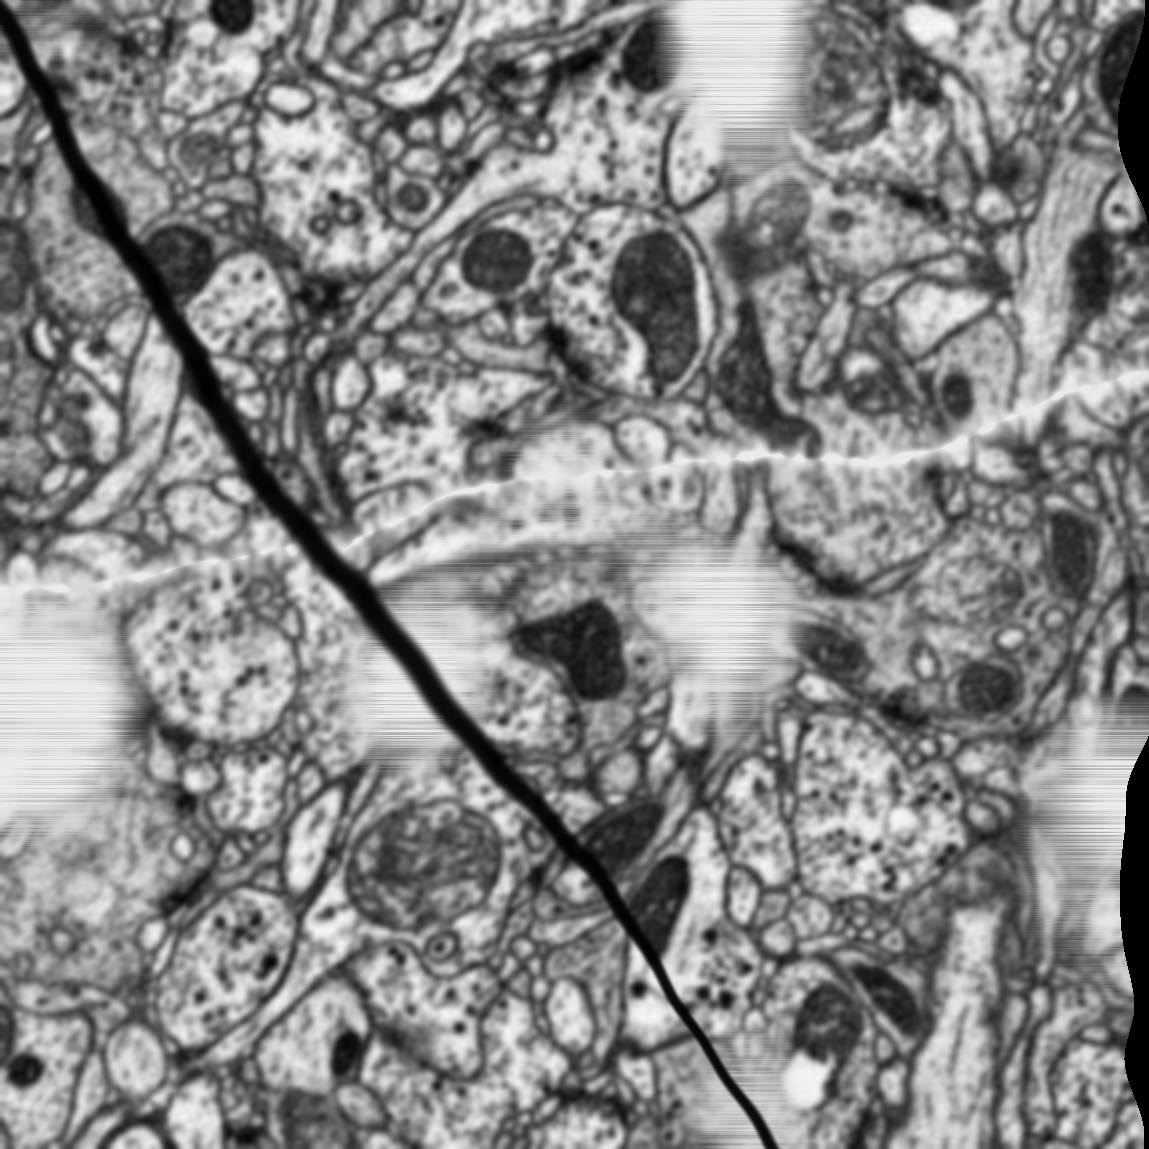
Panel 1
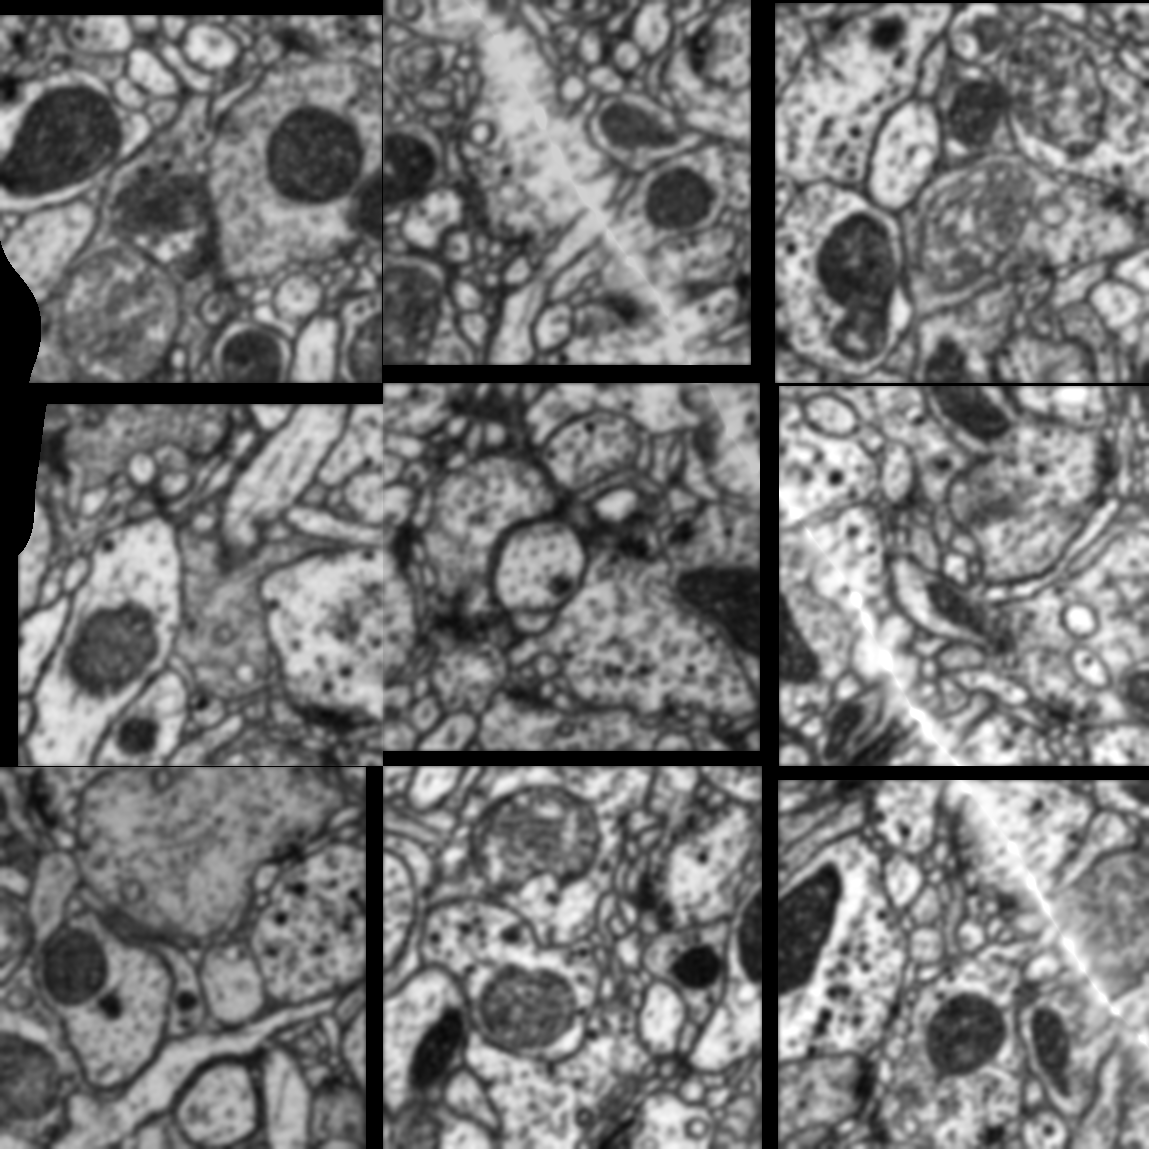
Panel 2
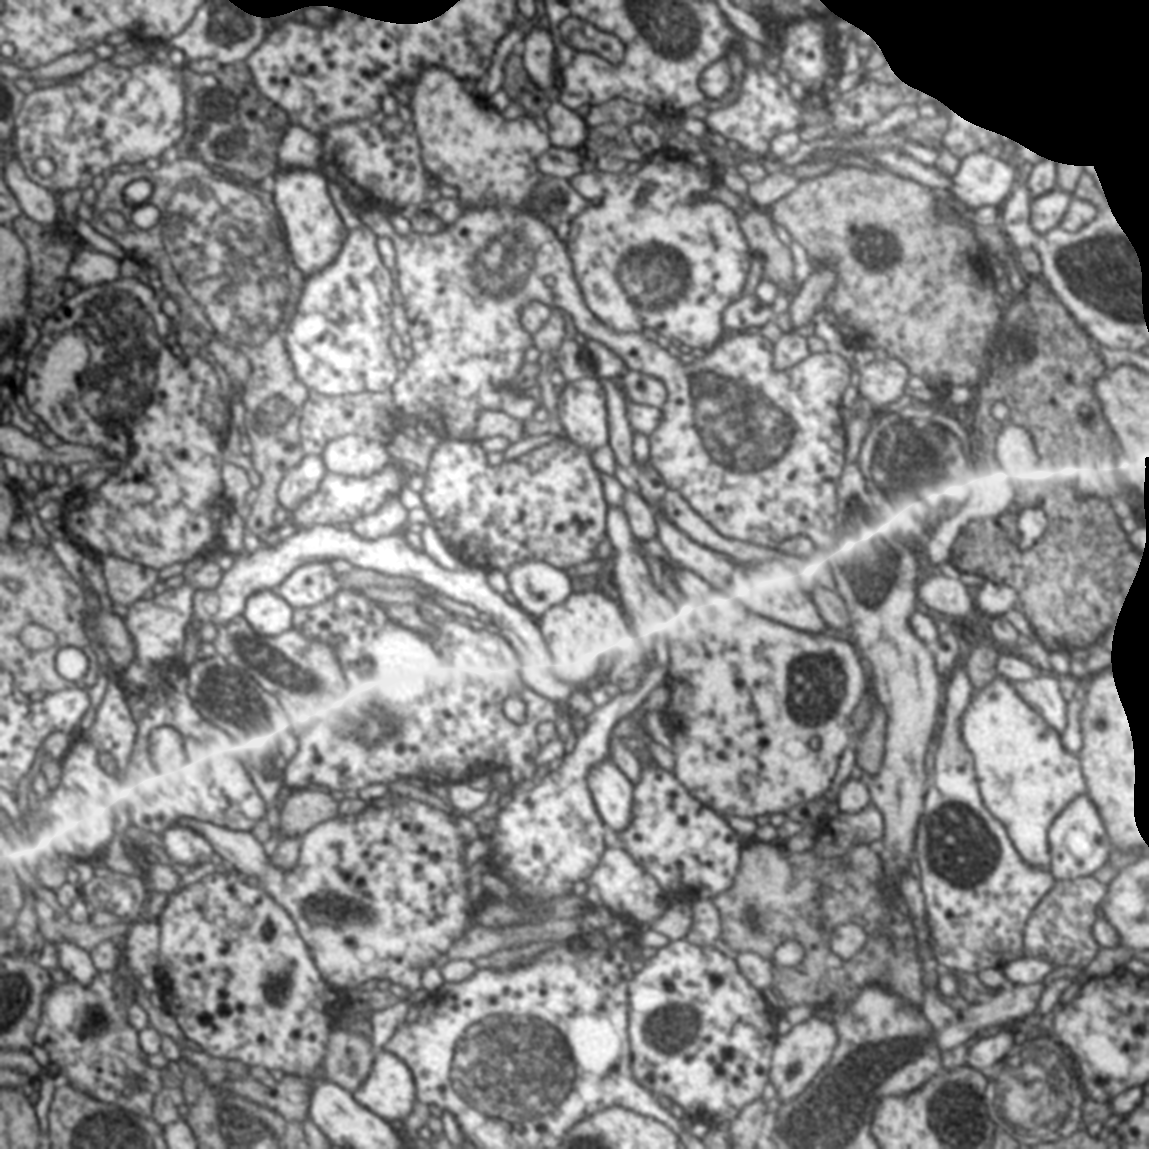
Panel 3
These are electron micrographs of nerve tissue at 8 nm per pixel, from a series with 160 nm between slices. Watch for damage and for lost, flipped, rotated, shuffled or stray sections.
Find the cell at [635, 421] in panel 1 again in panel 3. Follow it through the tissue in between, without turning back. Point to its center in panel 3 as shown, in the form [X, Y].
[349, 456]

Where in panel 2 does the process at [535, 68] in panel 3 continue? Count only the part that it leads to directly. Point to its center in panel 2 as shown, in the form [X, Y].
[652, 28]

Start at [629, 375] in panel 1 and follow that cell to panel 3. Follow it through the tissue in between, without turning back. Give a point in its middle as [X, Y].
[338, 340]

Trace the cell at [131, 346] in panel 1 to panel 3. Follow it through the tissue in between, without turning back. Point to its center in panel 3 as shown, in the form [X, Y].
[883, 380]

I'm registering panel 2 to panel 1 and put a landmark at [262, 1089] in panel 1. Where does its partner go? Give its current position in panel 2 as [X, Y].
[351, 1040]

